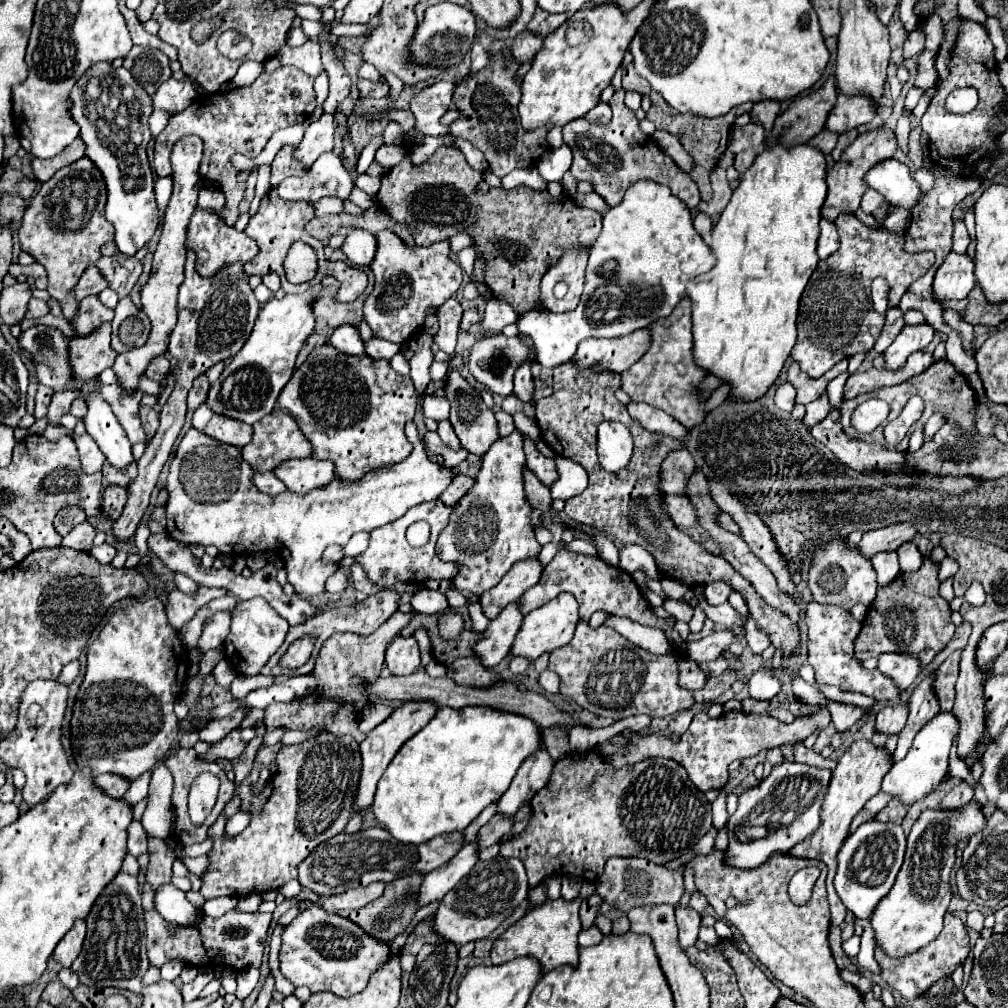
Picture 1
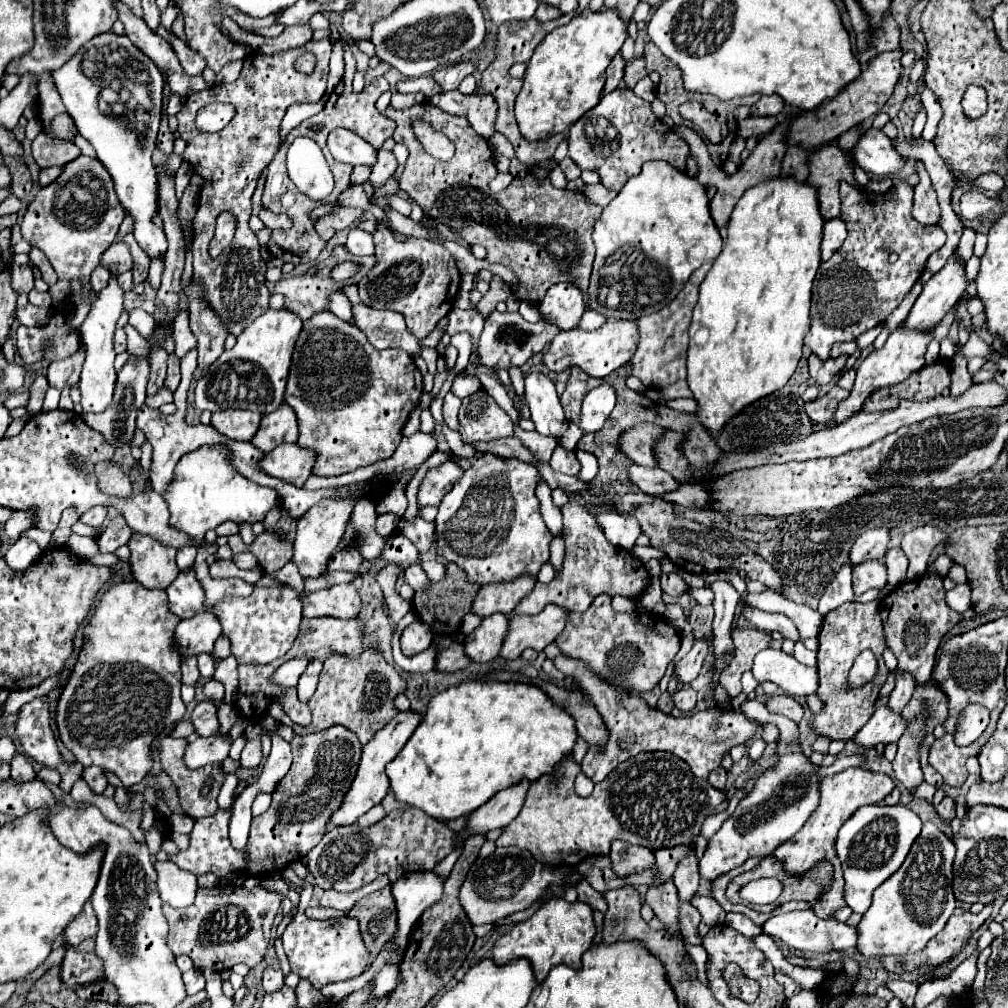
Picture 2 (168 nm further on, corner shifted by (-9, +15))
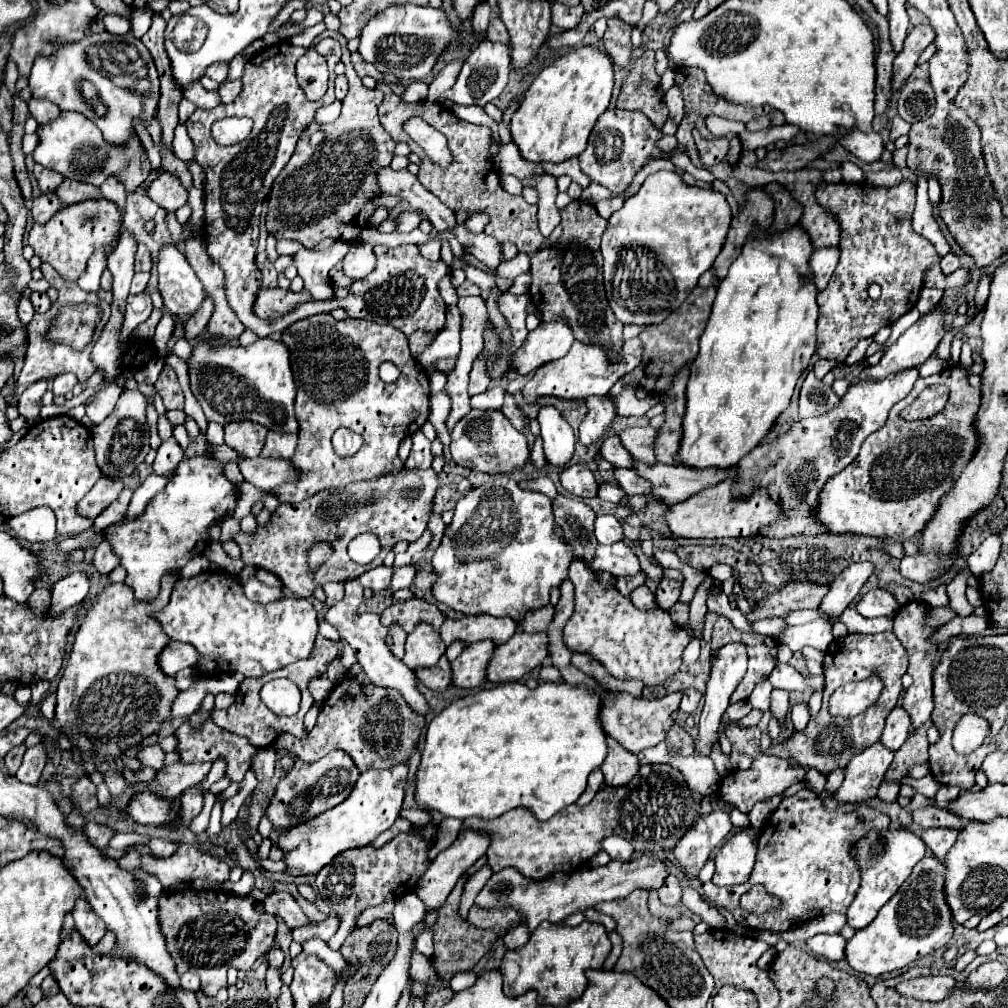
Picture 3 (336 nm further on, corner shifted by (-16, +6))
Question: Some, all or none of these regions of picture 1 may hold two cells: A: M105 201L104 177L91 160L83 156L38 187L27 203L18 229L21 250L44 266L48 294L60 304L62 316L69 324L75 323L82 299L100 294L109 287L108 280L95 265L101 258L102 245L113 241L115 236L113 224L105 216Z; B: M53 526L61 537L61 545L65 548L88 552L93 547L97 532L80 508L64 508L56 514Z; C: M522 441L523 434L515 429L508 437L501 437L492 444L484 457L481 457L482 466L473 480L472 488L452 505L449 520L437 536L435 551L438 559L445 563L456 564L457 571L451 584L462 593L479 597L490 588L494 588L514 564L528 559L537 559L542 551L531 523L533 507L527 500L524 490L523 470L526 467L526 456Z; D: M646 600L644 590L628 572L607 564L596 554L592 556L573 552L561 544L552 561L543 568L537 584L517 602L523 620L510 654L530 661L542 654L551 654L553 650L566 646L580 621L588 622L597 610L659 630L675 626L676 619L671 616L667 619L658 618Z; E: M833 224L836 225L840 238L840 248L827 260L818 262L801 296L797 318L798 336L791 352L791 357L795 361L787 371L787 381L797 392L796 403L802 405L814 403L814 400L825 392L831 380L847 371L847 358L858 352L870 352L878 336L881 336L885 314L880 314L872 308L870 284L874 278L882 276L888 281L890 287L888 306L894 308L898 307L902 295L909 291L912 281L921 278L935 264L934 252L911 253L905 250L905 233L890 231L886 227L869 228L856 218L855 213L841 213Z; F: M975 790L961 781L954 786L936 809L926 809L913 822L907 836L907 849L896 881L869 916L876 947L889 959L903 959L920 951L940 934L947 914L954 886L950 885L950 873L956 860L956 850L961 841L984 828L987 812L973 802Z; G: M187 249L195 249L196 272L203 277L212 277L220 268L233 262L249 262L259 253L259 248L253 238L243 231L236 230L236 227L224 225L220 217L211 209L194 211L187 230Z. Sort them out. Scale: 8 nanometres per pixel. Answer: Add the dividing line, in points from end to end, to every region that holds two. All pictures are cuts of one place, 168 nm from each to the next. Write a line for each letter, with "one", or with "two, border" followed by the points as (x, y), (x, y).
A: two, border (94, 263), (90, 264), (77, 279), (74, 294), (79, 301)
B: two, border (86, 521), (78, 523), (61, 537)
C: one
D: two, border (523, 616), (533, 608), (565, 591), (571, 593), (576, 600), (578, 616), (581, 620)
E: two, border (846, 359), (842, 358), (815, 378), (812, 378), (801, 369), (795, 361)
F: two, border (972, 802), (966, 803), (956, 810), (942, 810), (938, 807)
G: one

